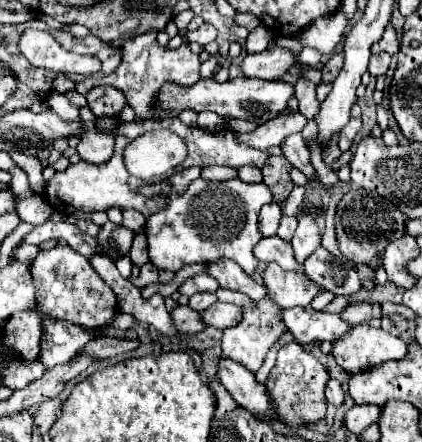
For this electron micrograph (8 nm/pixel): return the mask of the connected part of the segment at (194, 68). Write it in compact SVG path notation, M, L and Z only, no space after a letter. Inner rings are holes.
M148 32L142 36L136 36L132 40L124 40L122 44L122 62L120 66L102 78L86 78L82 82L78 82L76 92L80 92L82 96L86 96L94 86L98 84L110 84L116 86L118 90L122 90L128 98L128 104L134 108L136 116L142 120L154 120L158 118L156 114L156 94L160 92L160 86L164 86L164 82L176 82L178 86L194 86L196 80L200 80L200 60L198 56L188 48L188 44L182 44L180 48L172 50L172 48L162 48L156 42L156 32Z

